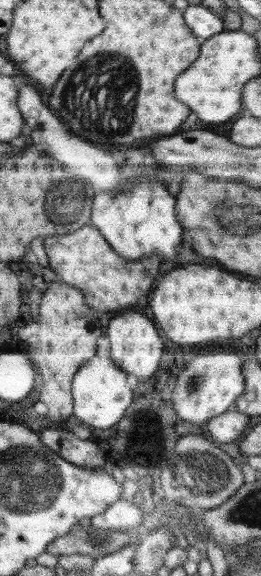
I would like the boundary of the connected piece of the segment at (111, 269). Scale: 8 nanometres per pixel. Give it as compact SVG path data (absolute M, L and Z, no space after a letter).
M90 224L61 236L61 240L57 235L45 238L45 250L49 256L51 270L61 278L61 282L81 290L85 296L85 304L98 314L112 313L113 308L119 312L121 308L127 308L128 311L141 298L148 297L147 292L154 288L157 274L161 274L159 264L164 262L159 254L143 256L139 260L127 260L119 256L99 230Z

